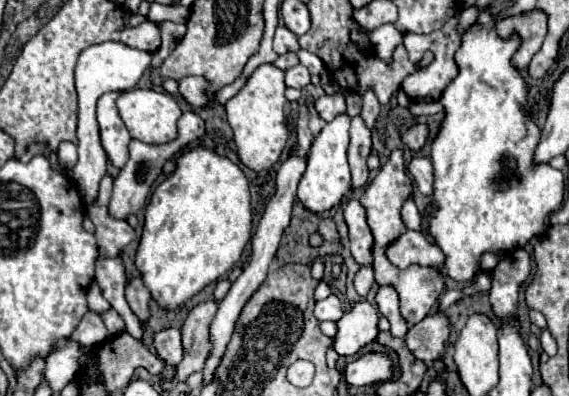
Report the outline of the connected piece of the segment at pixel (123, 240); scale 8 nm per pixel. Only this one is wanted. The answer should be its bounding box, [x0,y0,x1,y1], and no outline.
[87,176,135,256]

